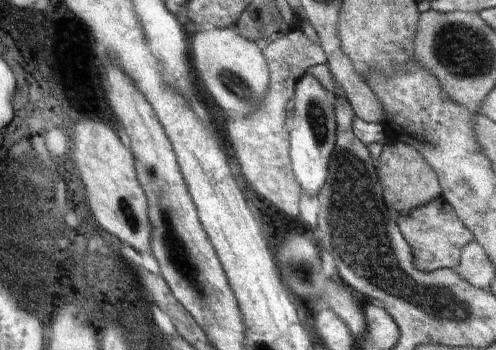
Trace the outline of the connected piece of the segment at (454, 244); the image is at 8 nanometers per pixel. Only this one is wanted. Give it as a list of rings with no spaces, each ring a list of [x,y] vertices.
[[[442,195],[428,201],[428,204],[409,210],[408,214],[396,214],[394,220],[404,240],[412,248],[413,265],[423,273],[454,269],[461,263],[463,248],[475,240],[472,232],[458,220],[451,204]]]

